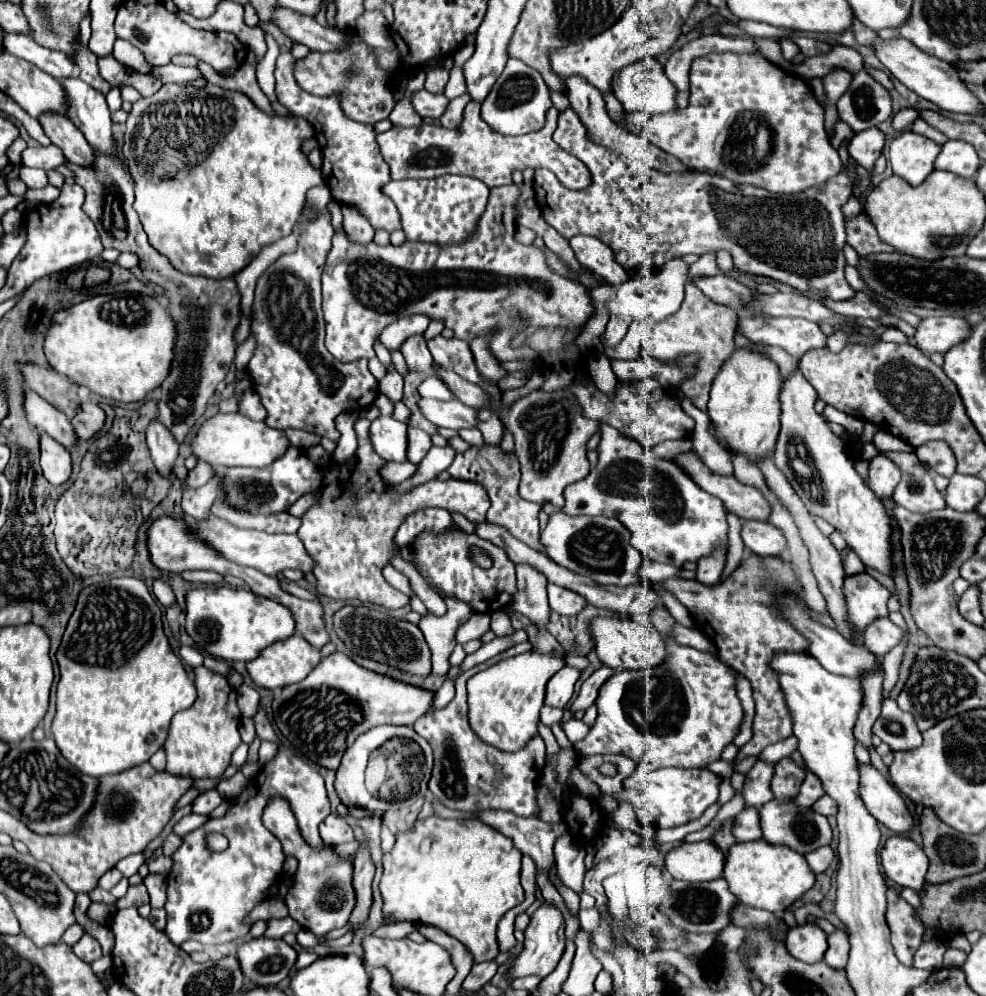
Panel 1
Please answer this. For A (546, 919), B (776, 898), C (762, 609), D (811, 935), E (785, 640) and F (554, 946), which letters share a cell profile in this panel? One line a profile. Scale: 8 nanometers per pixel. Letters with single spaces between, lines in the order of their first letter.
A F
B
C E
D

